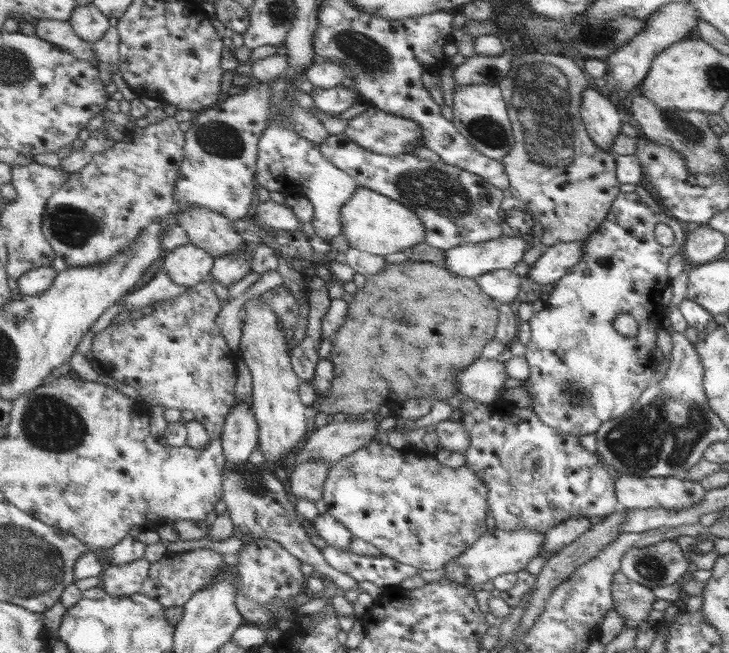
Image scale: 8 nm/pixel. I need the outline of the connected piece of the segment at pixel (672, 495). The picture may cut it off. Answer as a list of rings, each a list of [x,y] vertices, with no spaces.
[[[617,472],[611,474],[615,480],[615,498],[617,506],[621,510],[637,508],[637,510],[649,510],[649,508],[661,508],[671,512],[691,512],[695,510],[703,496],[707,494],[707,488],[693,480],[677,480],[677,478],[637,478],[637,476],[619,476]]]

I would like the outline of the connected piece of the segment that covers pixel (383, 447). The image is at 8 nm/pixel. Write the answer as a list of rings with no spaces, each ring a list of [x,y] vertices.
[[[371,442],[367,444],[365,448],[357,450],[355,454],[349,454],[345,458],[341,458],[337,464],[333,464],[327,472],[327,478],[325,478],[325,494],[323,494],[323,500],[327,504],[327,514],[331,514],[335,520],[339,520],[351,534],[353,538],[361,538],[369,544],[373,544],[375,548],[379,548],[381,556],[389,556],[401,564],[409,564],[409,566],[415,566],[415,568],[421,568],[421,570],[437,570],[437,568],[445,568],[445,564],[449,564],[451,560],[455,560],[457,556],[461,556],[461,552],[465,552],[467,548],[471,548],[479,536],[483,536],[487,530],[485,530],[485,518],[487,518],[487,512],[489,506],[487,506],[487,498],[489,498],[489,490],[485,486],[485,480],[477,476],[477,472],[473,472],[471,468],[467,466],[461,466],[461,468],[447,468],[443,464],[439,464],[435,460],[435,456],[431,454],[419,454],[415,450],[395,450],[395,448],[389,448],[387,442]]]

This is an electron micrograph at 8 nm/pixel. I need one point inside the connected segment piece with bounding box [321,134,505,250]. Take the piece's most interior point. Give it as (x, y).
(457, 208)

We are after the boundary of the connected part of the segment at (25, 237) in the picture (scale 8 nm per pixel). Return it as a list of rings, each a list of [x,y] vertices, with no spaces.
[[[37,162],[31,164],[13,164],[13,188],[17,192],[17,198],[11,202],[3,202],[5,208],[3,214],[3,226],[9,236],[9,276],[11,280],[19,282],[21,276],[27,272],[33,272],[41,266],[51,266],[51,262],[57,258],[57,252],[49,238],[45,236],[45,214],[49,212],[49,200],[71,180],[71,172],[67,172],[63,166],[43,166]]]

